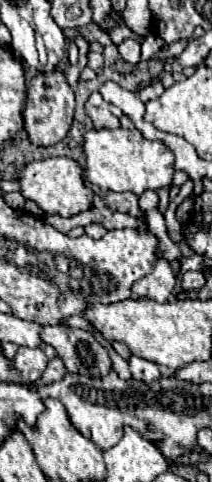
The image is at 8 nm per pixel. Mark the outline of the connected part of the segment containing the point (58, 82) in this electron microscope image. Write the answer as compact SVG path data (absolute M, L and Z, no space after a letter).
M55 69L53 73L43 73L29 79L27 107L23 111L23 119L25 119L25 131L35 145L47 147L47 145L59 143L71 127L73 111L75 111L75 97L63 71Z

